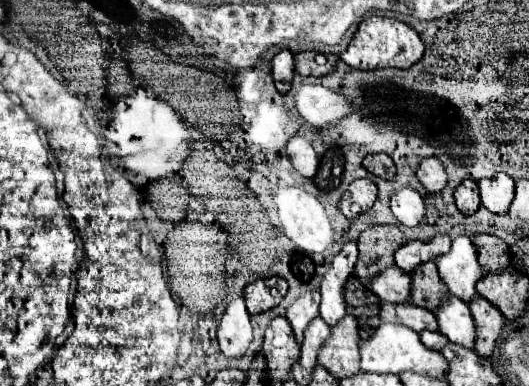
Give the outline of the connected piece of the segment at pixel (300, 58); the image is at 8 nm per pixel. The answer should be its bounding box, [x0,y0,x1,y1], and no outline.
[294,51,338,75]

